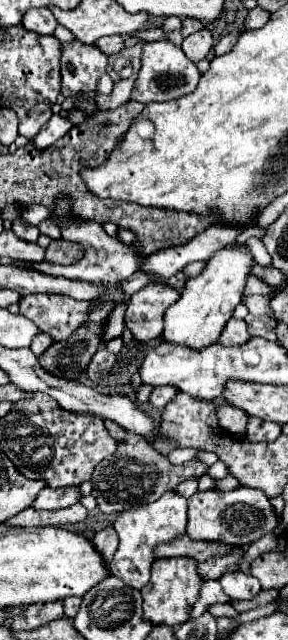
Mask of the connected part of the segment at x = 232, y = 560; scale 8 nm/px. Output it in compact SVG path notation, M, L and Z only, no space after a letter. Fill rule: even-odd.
M238 547L234 552L228 553L225 556L215 557L199 563L198 573L204 581L208 579L217 580L229 570L237 571L244 553L245 550L242 547Z

